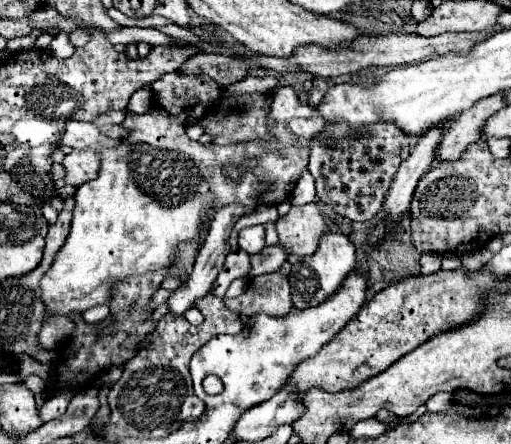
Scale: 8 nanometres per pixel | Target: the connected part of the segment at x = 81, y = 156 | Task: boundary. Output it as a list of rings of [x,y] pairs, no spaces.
[[[74,150],[64,158],[66,168],[66,182],[70,186],[82,186],[98,176],[100,170],[100,154],[94,150]]]

